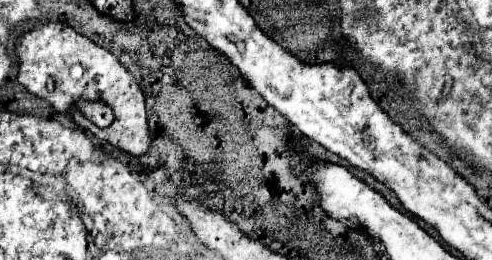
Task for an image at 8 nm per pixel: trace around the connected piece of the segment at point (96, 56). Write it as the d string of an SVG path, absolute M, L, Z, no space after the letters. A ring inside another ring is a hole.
M48 21L32 31L24 33L16 41L16 61L18 61L18 83L22 83L30 93L46 99L60 113L70 113L74 121L94 133L98 139L112 143L114 147L130 155L146 155L150 149L150 131L146 121L144 93L134 81L134 77L124 69L124 65L106 49L98 47L88 37L76 33L70 25L62 21ZM80 99L104 101L114 111L114 123L106 129L96 127L82 113L74 113L72 107Z

